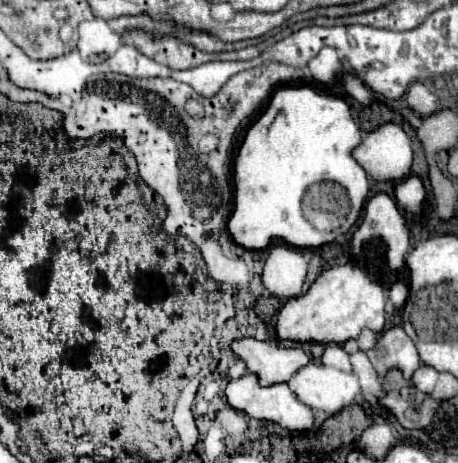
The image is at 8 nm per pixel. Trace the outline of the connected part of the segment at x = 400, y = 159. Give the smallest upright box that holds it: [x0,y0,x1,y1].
[353,123,413,181]

